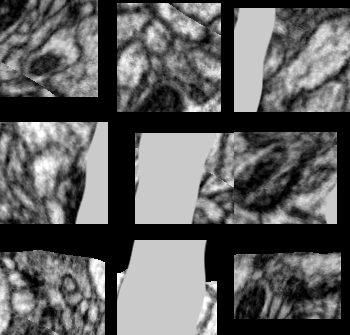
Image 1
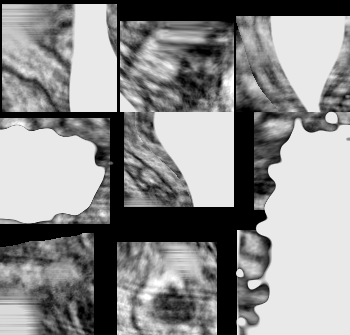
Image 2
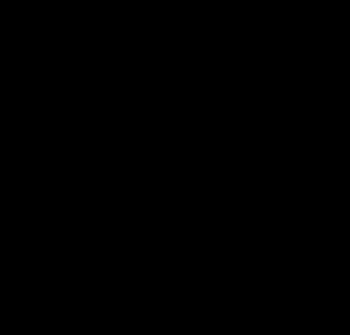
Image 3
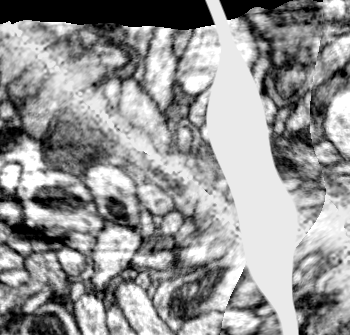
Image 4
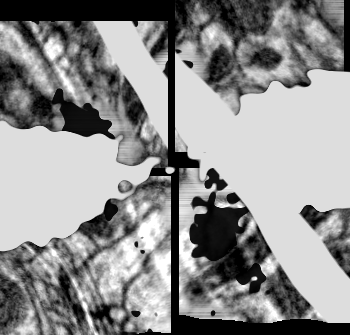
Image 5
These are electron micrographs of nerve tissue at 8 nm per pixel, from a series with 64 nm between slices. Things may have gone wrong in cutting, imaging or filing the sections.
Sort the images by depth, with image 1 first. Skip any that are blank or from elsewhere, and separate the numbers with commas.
1, 2, 4, 5

